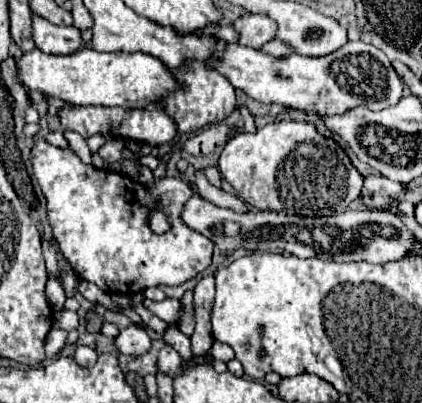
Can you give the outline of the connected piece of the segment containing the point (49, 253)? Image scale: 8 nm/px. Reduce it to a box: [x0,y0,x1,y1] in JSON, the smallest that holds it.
[41,239,59,277]

